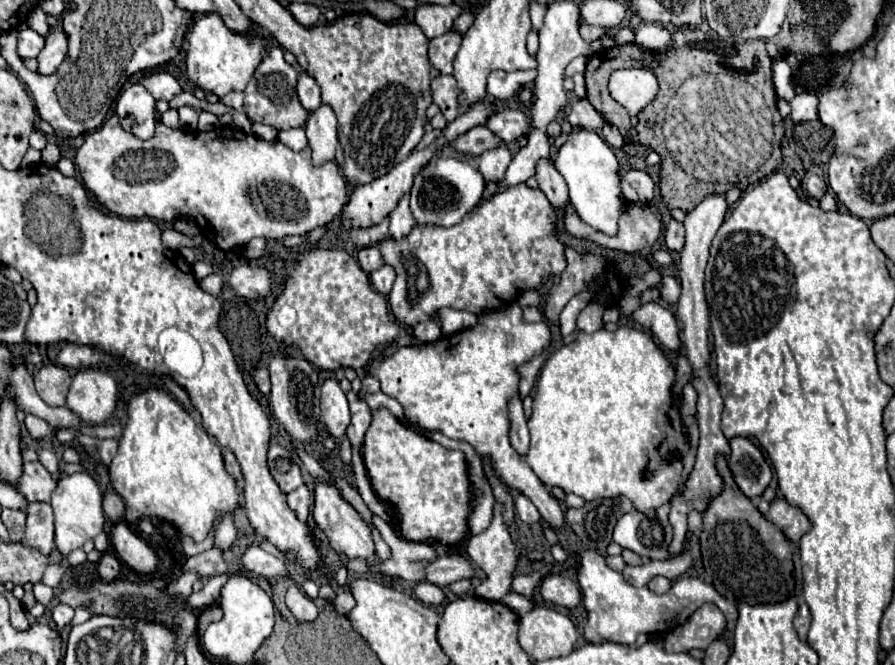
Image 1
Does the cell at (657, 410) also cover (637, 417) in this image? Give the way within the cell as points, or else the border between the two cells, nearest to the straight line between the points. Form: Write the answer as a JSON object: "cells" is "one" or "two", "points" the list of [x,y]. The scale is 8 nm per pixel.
{"cells":"one","points":[[647,417]]}

